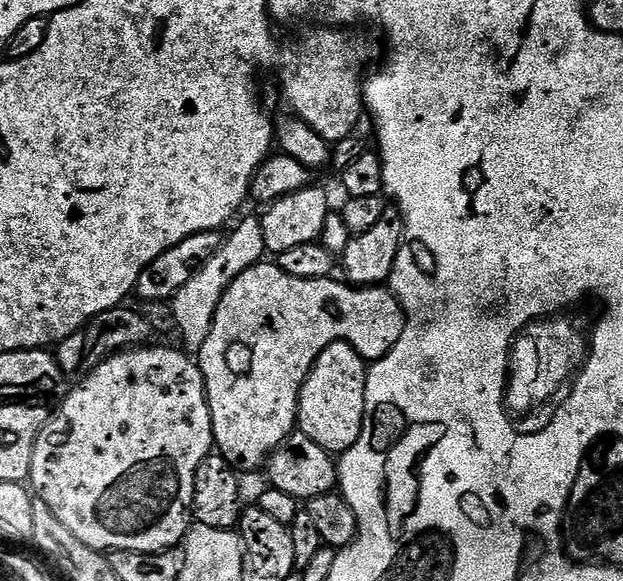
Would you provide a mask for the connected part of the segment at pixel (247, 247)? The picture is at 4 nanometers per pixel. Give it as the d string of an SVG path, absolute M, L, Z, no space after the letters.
M252 226L252 242L228 242L221 245L220 250L197 274L190 276L186 284L177 292L170 303L172 318L180 329L183 349L188 352L199 352L202 344L206 344L206 336L210 336L210 328L214 324L214 312L218 312L218 304L226 292L226 288L246 268L255 266L265 257L264 237L262 228Z

